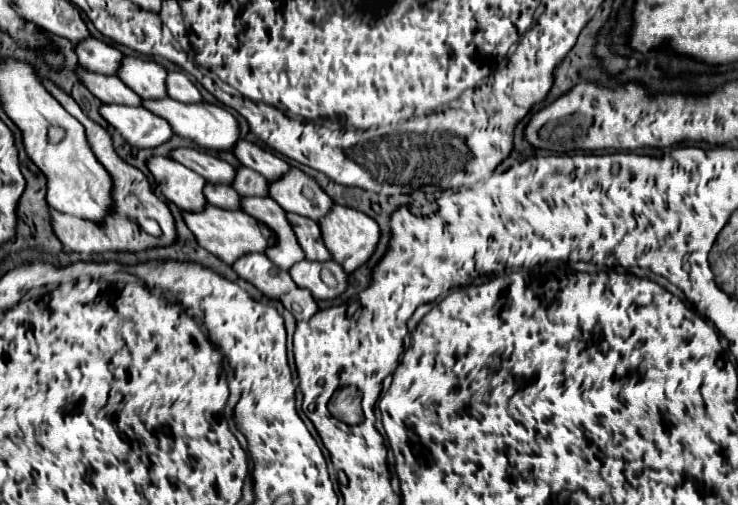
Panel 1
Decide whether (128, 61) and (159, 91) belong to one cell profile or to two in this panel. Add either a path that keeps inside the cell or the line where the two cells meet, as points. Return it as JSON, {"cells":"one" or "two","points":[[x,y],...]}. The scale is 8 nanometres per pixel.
{"cells":"one","points":[[155,89]]}

